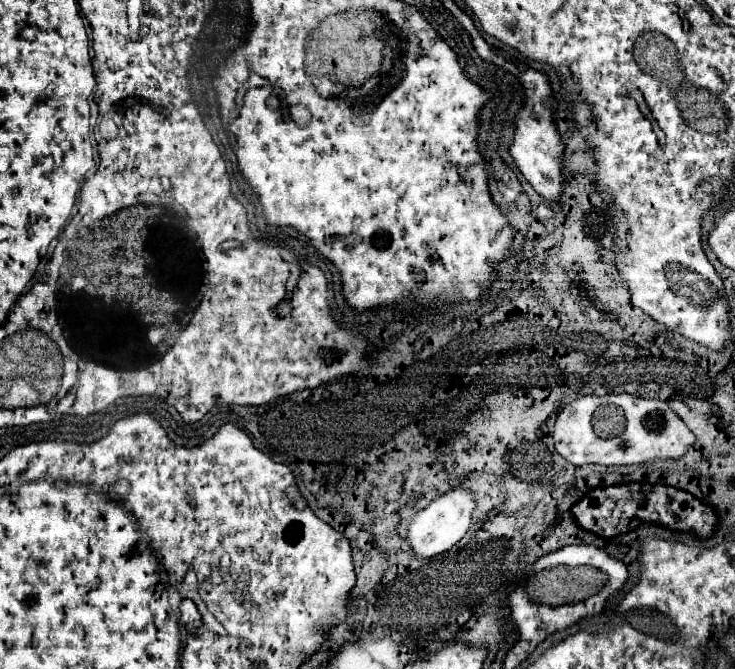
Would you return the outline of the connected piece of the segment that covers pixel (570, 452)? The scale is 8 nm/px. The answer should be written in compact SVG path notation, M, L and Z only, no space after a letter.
M587 395L571 401L561 409L555 421L555 449L573 465L633 465L651 459L677 459L695 441L687 425L673 413L673 409L655 399L641 399L635 395Z

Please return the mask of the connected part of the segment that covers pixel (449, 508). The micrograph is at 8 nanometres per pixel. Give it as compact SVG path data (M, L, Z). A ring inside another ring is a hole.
M453 489L435 501L431 501L425 509L417 511L411 519L411 525L407 529L407 543L417 559L431 559L439 553L449 551L469 529L471 525L471 511L473 511L473 495L465 489Z

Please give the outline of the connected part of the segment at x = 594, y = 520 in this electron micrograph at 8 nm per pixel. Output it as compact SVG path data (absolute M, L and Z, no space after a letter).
M623 483L611 487L599 487L587 493L581 501L571 507L577 525L603 539L609 539L627 527L627 531L641 523L659 523L677 531L693 531L699 537L709 537L717 527L715 509L687 491L677 491L669 485L647 485L647 483Z

